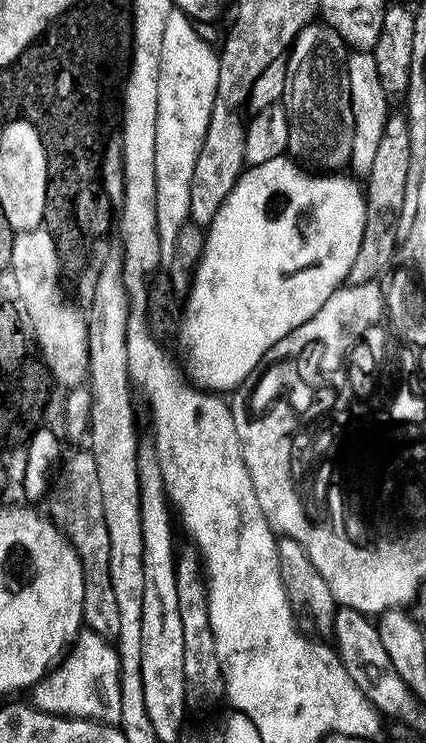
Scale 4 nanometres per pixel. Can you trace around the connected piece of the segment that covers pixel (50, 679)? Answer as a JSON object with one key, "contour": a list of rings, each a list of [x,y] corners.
{"contour":[[[81,637],[57,671],[35,685],[31,696],[33,709],[47,717],[119,727],[122,718],[119,651],[100,637]]]}

